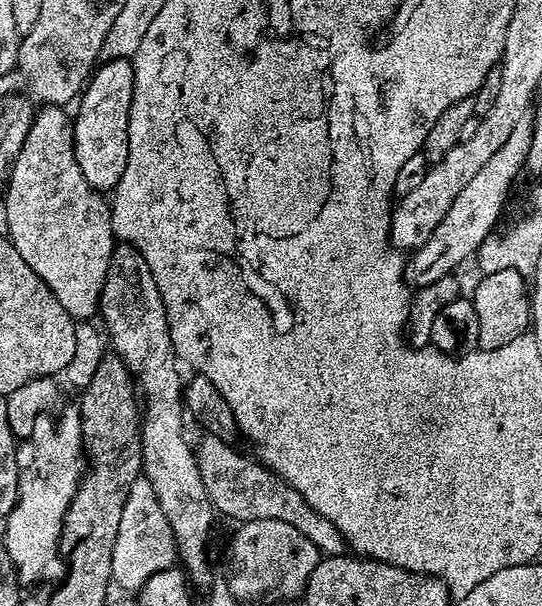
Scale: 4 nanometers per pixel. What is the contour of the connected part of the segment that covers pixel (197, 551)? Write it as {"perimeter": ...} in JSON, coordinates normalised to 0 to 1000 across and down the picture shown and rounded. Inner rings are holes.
{"perimeter":[[[221,399],[205,421],[199,450],[192,460],[181,502],[181,518],[190,520],[188,538],[194,541],[201,573],[221,596],[242,612],[255,650],[260,653],[260,748],[264,749],[262,789],[282,800],[282,814],[297,833],[297,843],[312,860],[323,888],[323,908],[328,927],[349,950],[354,964],[391,960],[389,936],[382,931],[382,894],[389,889],[389,861],[400,856],[391,838],[386,815],[373,799],[354,733],[345,733],[338,719],[338,688],[341,691],[339,647],[330,632],[330,606],[323,571],[315,566],[315,545],[308,535],[308,512],[301,508],[301,492],[290,464],[268,431],[268,424],[242,403]]]}

